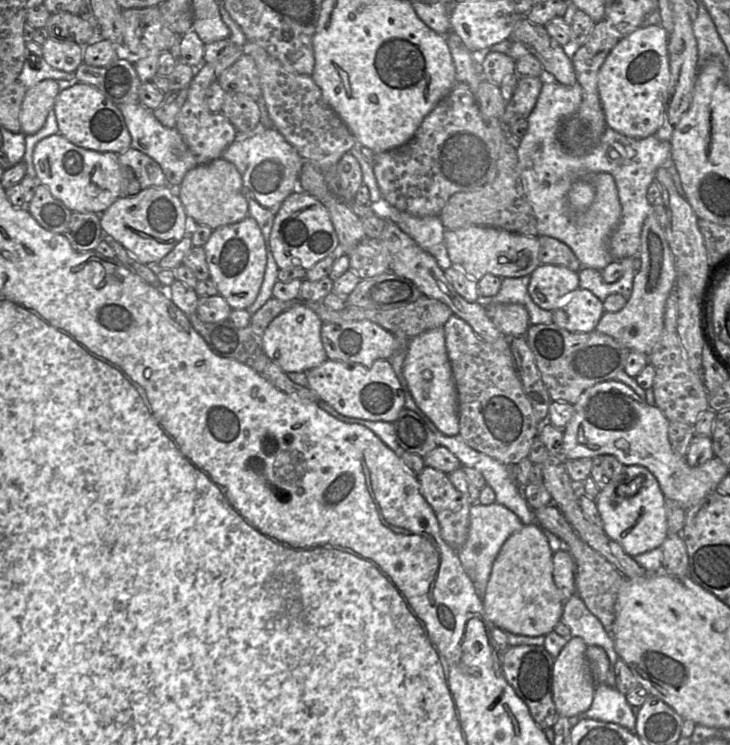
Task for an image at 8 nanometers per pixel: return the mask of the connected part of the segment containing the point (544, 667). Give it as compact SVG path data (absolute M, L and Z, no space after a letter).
M519 645L507 647L501 657L502 673L514 689L517 696L527 705L536 724L542 729L553 728L557 719L557 710L552 698L554 658L545 647Z

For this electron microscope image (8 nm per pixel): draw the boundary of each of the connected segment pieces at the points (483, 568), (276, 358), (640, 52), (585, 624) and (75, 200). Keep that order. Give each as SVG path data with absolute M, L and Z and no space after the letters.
M496 502L490 505L476 503L471 506L468 537L463 547L457 551L457 556L481 600L485 595L494 560L502 545L513 533L519 531L523 525L515 513Z
M294 304L275 317L265 329L262 345L271 362L288 373L306 373L327 360L321 340L323 322L318 315L304 304Z
M651 25L620 39L608 54L598 73L598 93L609 128L630 138L655 135L670 83L667 43L663 26Z
M573 594L564 602L561 621L569 627L571 637L581 637L587 646L602 647L615 673L619 656L615 651L612 635L605 630L599 619L588 610L577 594Z
M54 134L35 145L32 158L34 176L38 183L46 186L52 196L61 201L71 212L101 214L119 198L121 171L118 154L81 148L69 142L62 135Z

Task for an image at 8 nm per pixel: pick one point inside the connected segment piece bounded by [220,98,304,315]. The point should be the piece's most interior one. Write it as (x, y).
(269, 166)

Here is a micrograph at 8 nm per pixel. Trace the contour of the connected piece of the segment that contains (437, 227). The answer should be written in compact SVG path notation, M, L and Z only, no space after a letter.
M384 199L374 204L369 201L368 205L377 216L394 218L405 234L437 259L443 271L451 266L444 244L445 228L439 216L415 217L390 206Z

